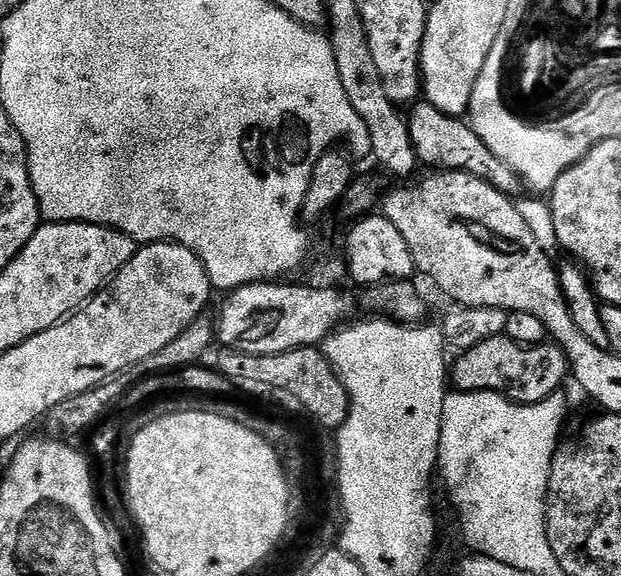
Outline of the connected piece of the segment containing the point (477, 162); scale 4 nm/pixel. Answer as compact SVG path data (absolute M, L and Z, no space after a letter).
M425 101L415 102L409 111L410 140L423 168L434 167L430 169L437 169L439 172L467 171L472 177L492 185L492 189L496 189L502 195L517 197L524 191L522 178L508 165L504 165L504 161L500 161L500 157L496 157L496 153L492 153L492 149L488 149L484 141L480 141L469 122L440 113L432 104Z

